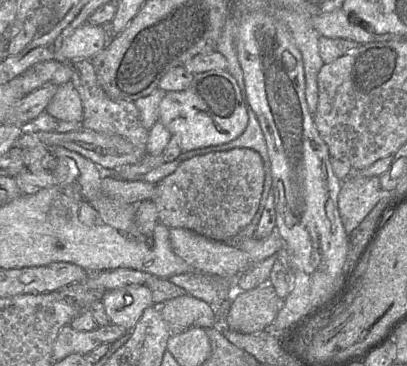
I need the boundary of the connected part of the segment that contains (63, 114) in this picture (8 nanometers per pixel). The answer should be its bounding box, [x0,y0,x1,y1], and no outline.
[46,82,83,122]

